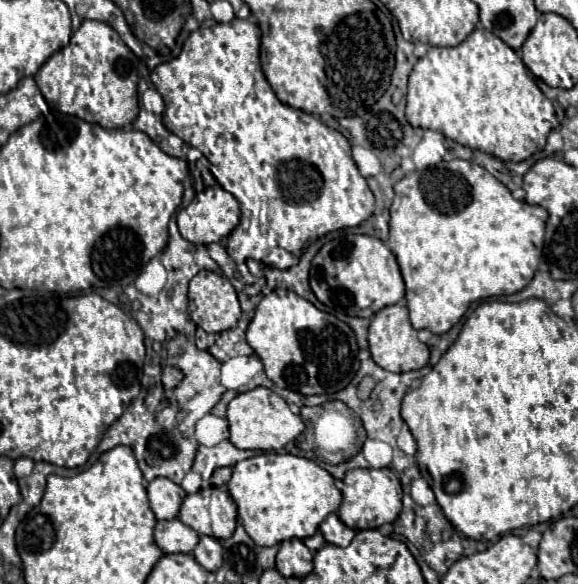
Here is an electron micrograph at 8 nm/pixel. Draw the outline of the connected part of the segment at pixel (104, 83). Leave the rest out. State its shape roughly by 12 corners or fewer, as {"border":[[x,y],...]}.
{"border":[[109,24],[35,74],[49,108],[103,128],[137,118],[137,56]]}

